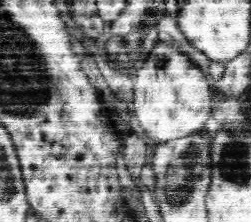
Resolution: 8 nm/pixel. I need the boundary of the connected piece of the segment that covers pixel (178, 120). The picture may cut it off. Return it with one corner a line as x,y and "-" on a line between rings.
161,44
155,50
144,57
139,63
139,68
134,80
134,96
132,101
133,120
139,130
147,134
149,139
158,143
169,143
173,140
189,137
196,133
207,132
207,122
212,120
214,104
211,102
210,82
206,80
204,73
193,64
189,58
178,50

